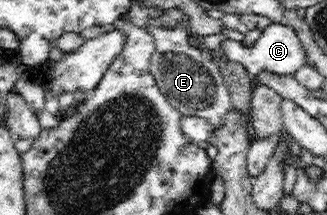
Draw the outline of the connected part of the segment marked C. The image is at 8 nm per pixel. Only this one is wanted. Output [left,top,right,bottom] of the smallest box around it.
[220,23,308,79]

